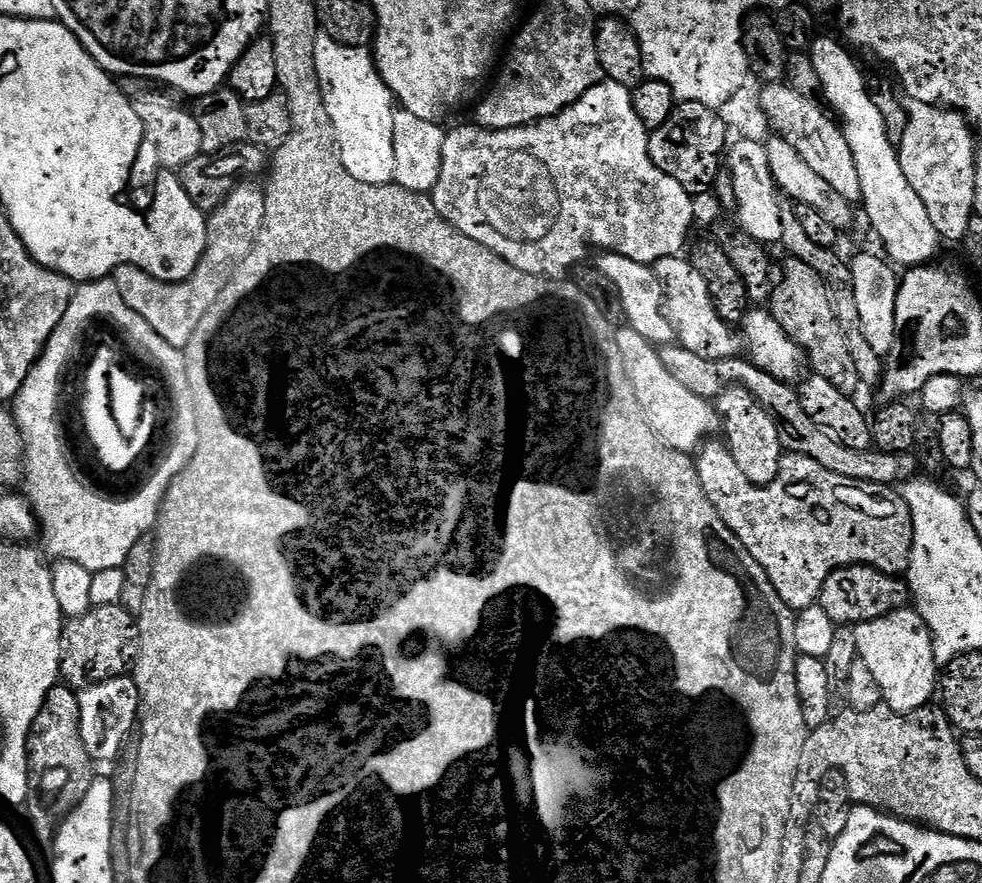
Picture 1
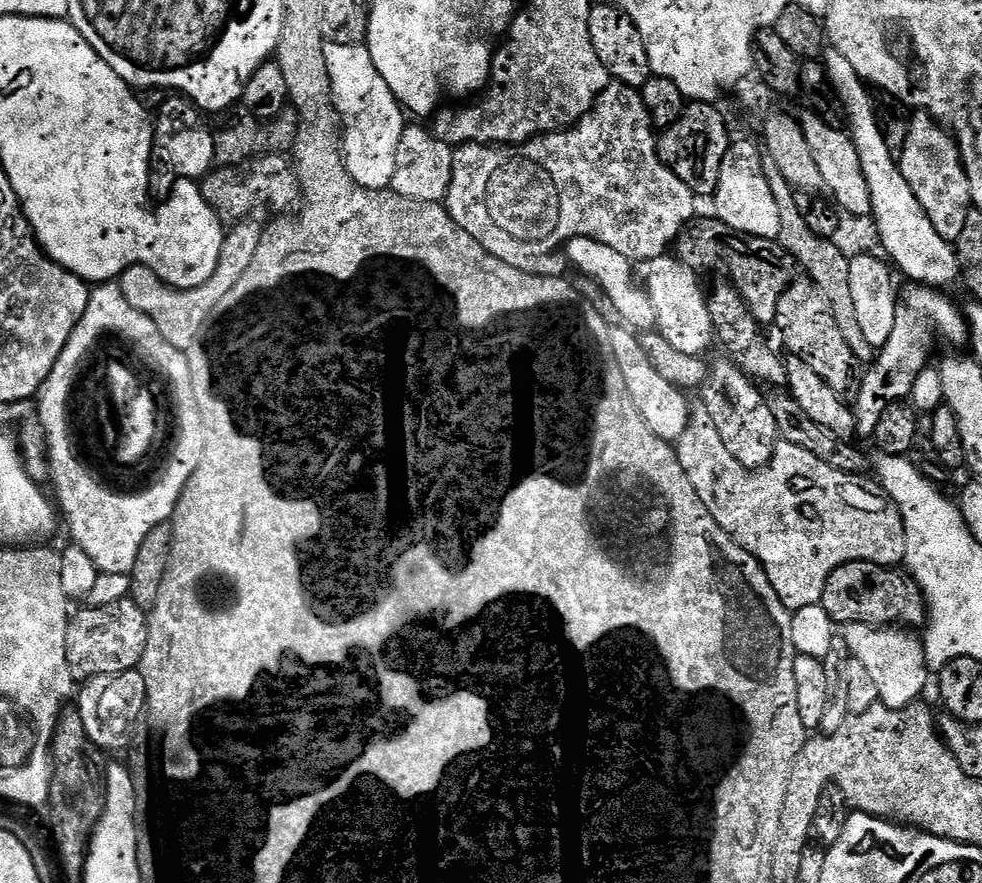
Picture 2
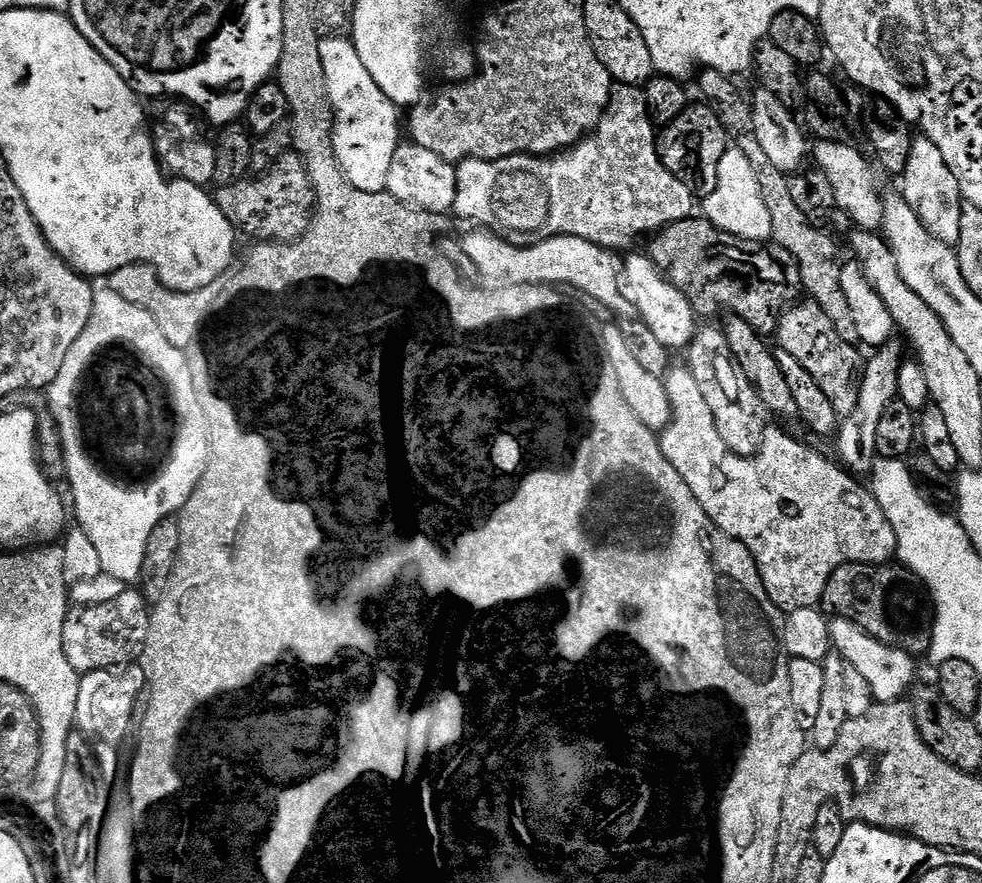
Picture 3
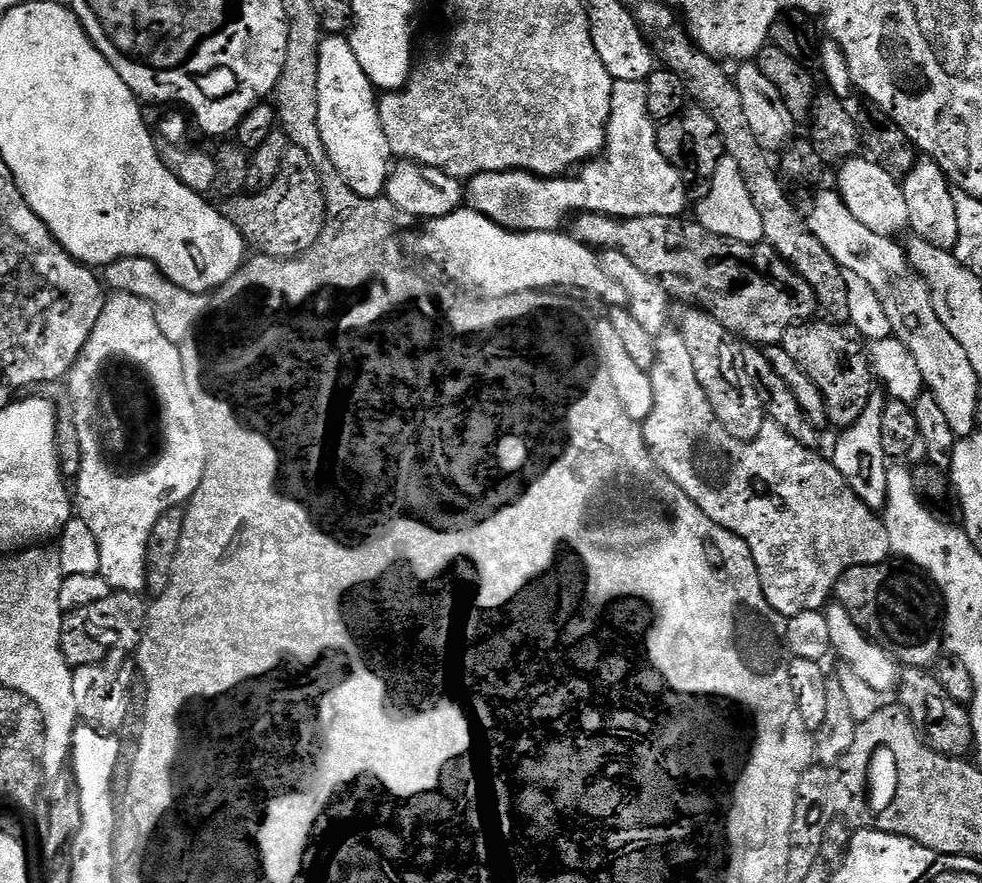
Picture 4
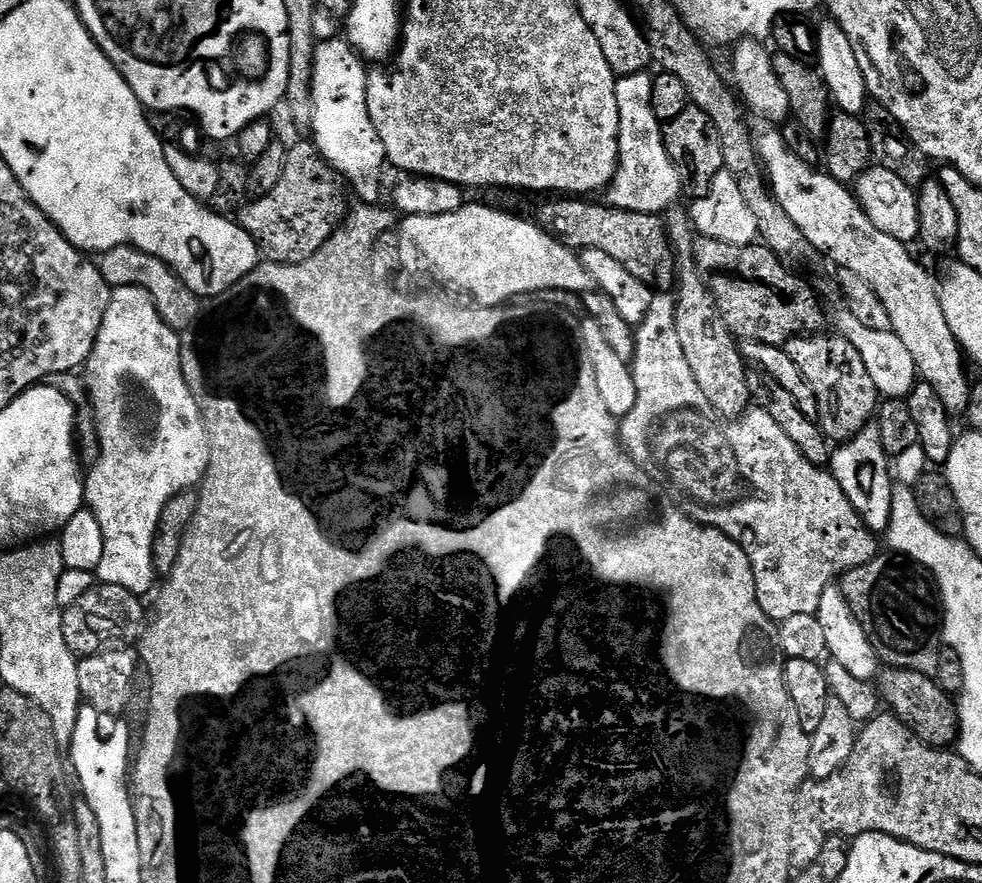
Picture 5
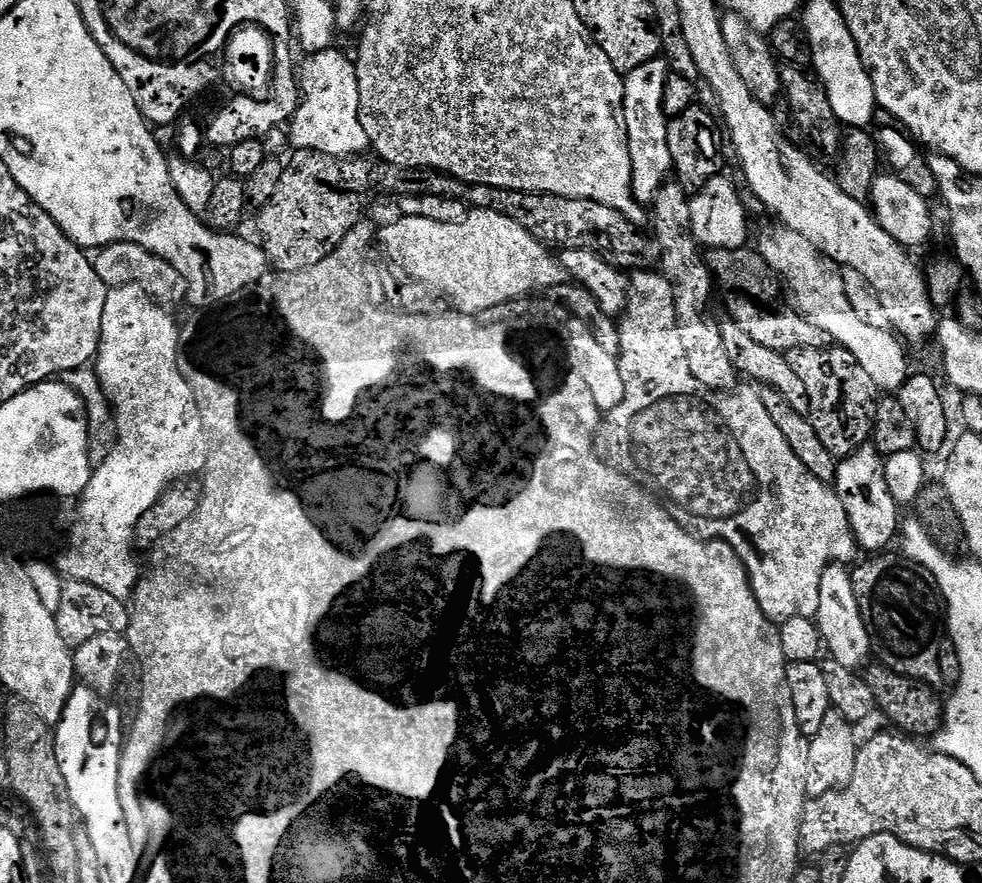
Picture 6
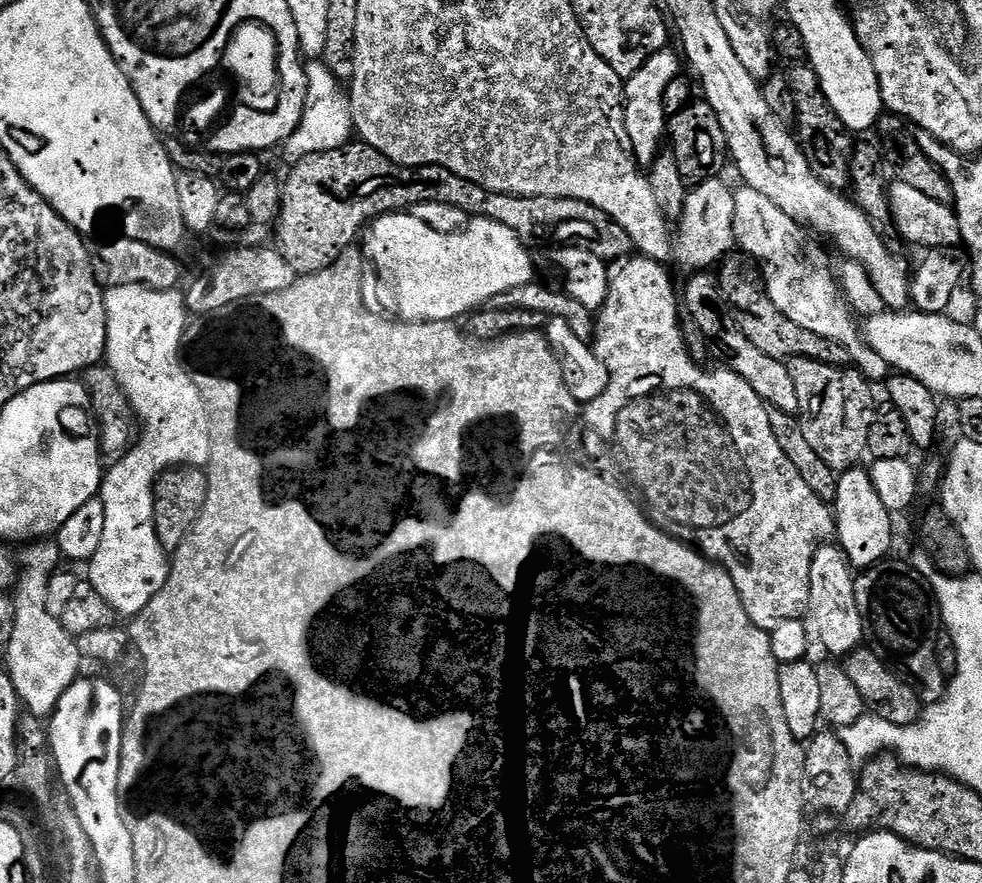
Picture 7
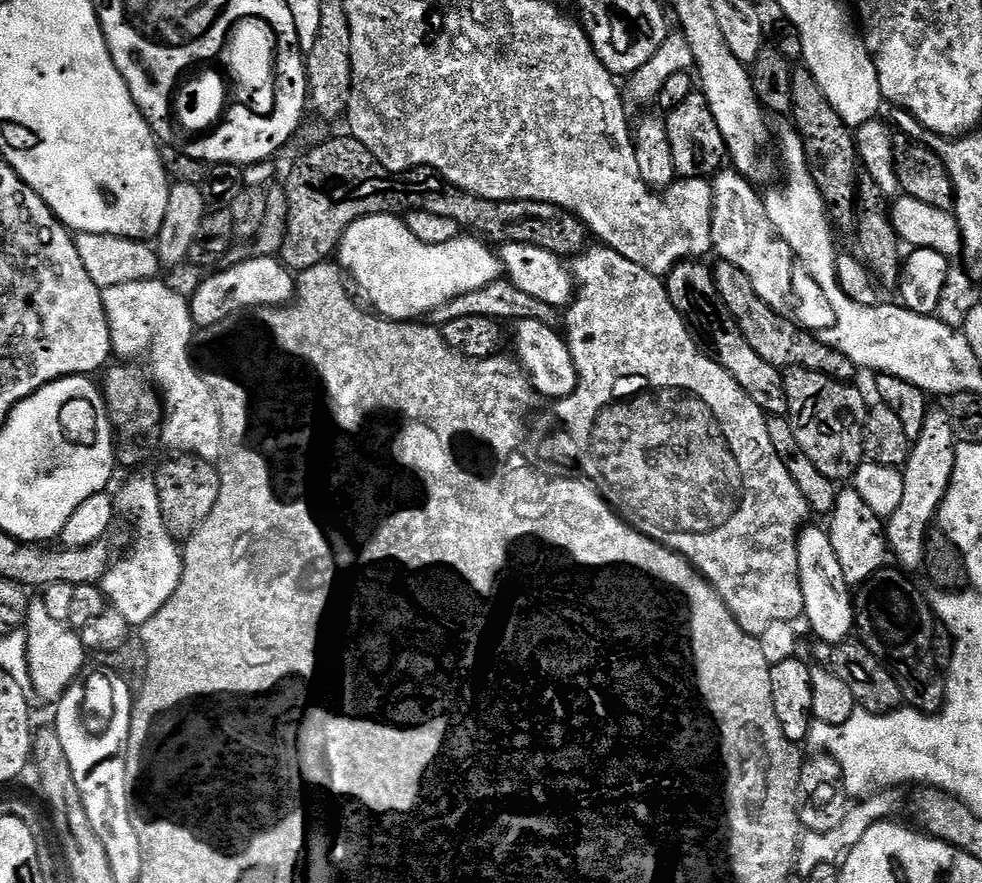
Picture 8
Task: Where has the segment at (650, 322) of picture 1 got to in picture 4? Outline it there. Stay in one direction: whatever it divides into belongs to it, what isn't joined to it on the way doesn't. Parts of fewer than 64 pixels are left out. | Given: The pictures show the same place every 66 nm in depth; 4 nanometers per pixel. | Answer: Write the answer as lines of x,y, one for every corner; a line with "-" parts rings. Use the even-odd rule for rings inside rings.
467,206
446,214
437,220
427,221
424,227
424,252
432,260
437,260
450,275
460,275
468,284
477,288
484,298
513,296
519,292
538,292
556,288
581,288
600,300
612,300
618,292
617,281
606,274
600,265
599,255
588,245
578,242
572,235
563,231
555,232
512,232
509,228
498,226
490,218

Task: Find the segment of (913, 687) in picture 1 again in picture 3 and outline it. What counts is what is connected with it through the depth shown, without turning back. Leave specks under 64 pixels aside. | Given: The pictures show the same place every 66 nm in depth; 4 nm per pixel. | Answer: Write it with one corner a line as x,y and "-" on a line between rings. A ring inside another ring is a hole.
839,618
831,621
829,638
831,647
839,652
845,664
858,670
858,674
862,674
862,678
866,678
875,703
889,704
895,700
905,699
906,693
913,687
912,679
916,676
917,661
909,652
903,652
901,648
892,648
889,644
878,642
878,638
866,634
854,622

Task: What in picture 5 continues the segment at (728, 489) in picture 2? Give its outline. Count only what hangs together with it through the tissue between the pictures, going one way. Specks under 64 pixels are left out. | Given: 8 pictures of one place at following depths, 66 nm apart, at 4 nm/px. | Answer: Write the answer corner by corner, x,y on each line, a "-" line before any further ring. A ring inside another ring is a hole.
671,295
656,296
645,310
640,328
638,324
635,329
636,353
630,367
636,401
634,410
619,421
618,435
633,460
644,466
653,464
658,471
665,472
673,486
700,507
699,523
725,532
742,546
750,558
756,597
771,620
783,622
798,614
815,616
822,594
833,581
878,555
877,537
850,506
850,498
846,498
831,471
810,463
766,410
752,406
744,415
726,422
710,406
710,398
702,394
702,386
690,374
682,342
678,342
675,311
676,301

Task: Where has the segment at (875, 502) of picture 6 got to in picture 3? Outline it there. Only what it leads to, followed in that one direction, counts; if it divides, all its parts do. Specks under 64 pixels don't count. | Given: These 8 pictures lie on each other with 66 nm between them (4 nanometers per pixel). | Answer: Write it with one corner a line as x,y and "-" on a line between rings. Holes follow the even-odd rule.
893,338
881,348
875,349
867,357
864,365
864,377
860,380
860,393
858,394
858,406
854,406
854,414
850,414
841,423
840,431
834,437
836,443
835,455
839,463
851,475
857,478
864,478
869,475
878,459
876,447
878,446
878,418
882,418
886,406
890,406
892,400
899,397
899,372
902,365
902,358
905,345

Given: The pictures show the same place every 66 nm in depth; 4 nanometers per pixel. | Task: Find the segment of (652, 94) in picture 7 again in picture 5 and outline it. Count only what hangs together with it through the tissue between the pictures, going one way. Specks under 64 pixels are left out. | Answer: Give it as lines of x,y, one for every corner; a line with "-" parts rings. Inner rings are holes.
643,71
619,77
616,81
616,97
618,98
618,114
620,115
620,125
618,126
620,161
616,167
614,178
606,188
606,193
608,192
607,203
611,204
613,208
621,208
627,212
663,214
679,201
676,199
681,199
682,185
678,170
664,145
662,122
654,114
652,76
647,71

